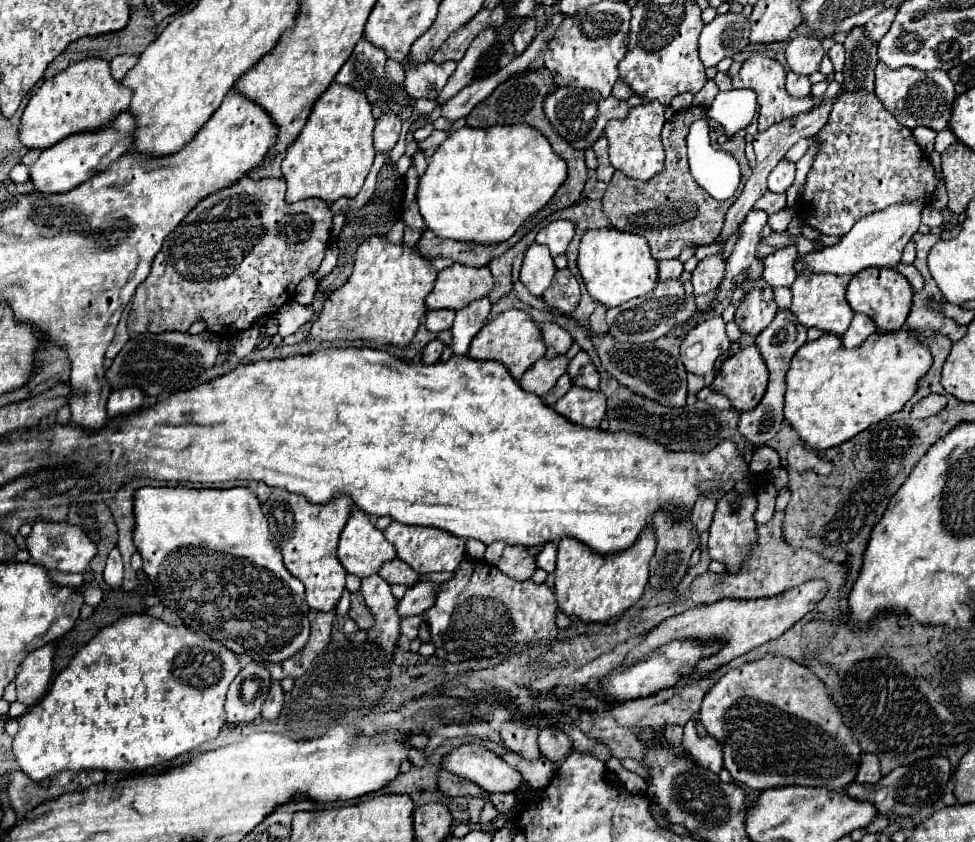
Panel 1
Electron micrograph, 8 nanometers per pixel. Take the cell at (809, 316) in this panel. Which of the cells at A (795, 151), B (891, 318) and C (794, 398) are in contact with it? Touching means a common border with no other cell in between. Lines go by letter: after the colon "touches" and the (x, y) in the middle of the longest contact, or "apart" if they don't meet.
A: apart
B: touches (845, 296)
C: touches (832, 333)

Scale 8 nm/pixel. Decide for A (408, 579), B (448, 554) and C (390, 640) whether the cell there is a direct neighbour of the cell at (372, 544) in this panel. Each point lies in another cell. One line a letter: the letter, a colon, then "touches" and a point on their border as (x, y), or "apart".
A: touches (383, 562)
B: touches (390, 542)
C: touches (368, 575)

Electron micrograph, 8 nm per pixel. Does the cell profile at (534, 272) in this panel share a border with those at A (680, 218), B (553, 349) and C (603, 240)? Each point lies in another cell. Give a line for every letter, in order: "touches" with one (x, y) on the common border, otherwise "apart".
A: apart
B: apart
C: apart

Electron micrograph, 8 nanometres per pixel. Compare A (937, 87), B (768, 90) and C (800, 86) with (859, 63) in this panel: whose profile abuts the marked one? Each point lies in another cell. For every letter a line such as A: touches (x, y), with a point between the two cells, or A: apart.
A: touches (874, 76)
B: apart
C: apart

